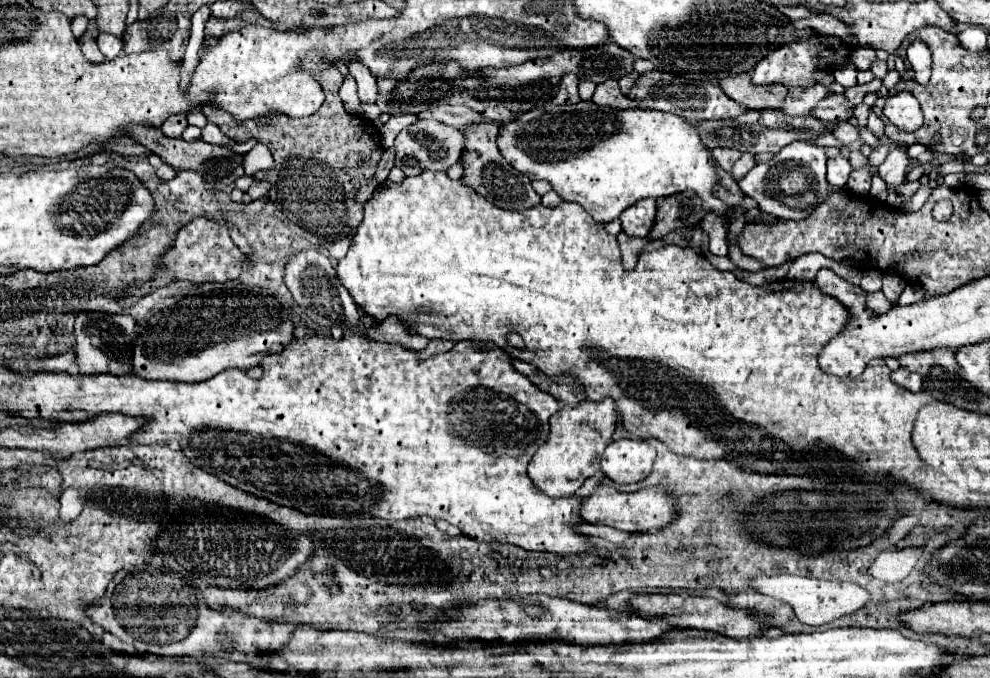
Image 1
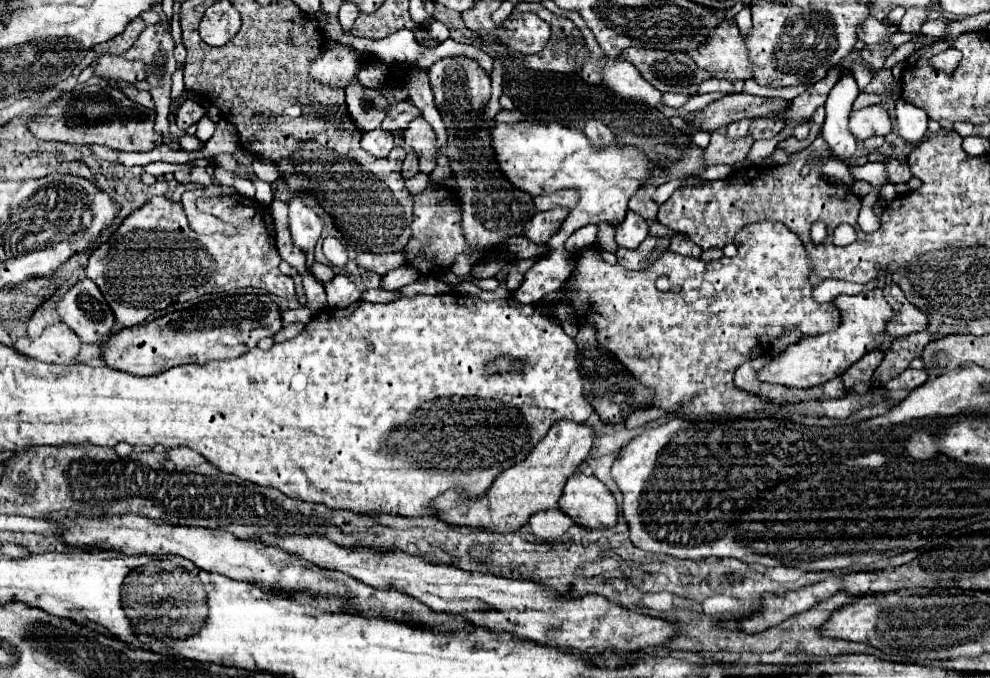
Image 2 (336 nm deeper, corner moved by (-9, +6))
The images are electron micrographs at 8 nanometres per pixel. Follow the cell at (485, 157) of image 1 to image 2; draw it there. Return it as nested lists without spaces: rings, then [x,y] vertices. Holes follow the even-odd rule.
[[[467,56],[441,58],[429,68],[429,80],[435,94],[435,106],[441,112],[443,120],[459,120],[447,124],[449,140],[443,148],[443,154],[449,158],[449,166],[459,184],[461,200],[461,232],[467,242],[467,254],[459,254],[451,264],[451,271],[457,276],[467,276],[477,260],[471,260],[471,252],[483,252],[497,246],[505,238],[521,236],[525,224],[537,212],[533,198],[527,192],[517,190],[511,182],[499,172],[499,166],[493,156],[489,122],[483,120],[483,108],[491,96],[491,78],[487,72]]]

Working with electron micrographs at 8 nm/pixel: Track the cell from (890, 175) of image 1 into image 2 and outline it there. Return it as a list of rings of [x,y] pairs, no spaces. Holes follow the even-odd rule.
[[[899,98],[897,106],[895,106],[895,116],[897,116],[895,118],[895,132],[903,140],[917,144],[925,138],[929,118],[921,108],[917,108],[917,106],[909,104],[907,100]]]

